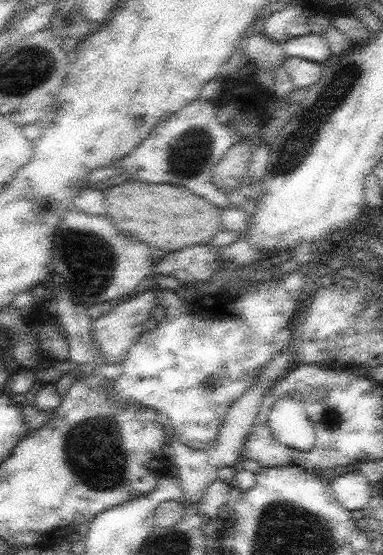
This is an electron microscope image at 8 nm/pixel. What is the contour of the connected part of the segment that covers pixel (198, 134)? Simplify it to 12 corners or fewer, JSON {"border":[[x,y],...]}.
{"border":[[213,101],[165,118],[110,167],[232,206],[212,173],[240,137]]}

